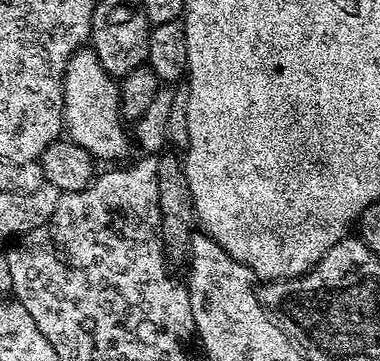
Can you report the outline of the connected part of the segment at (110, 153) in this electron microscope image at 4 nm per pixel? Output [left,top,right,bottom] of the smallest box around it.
[64,48,130,159]

